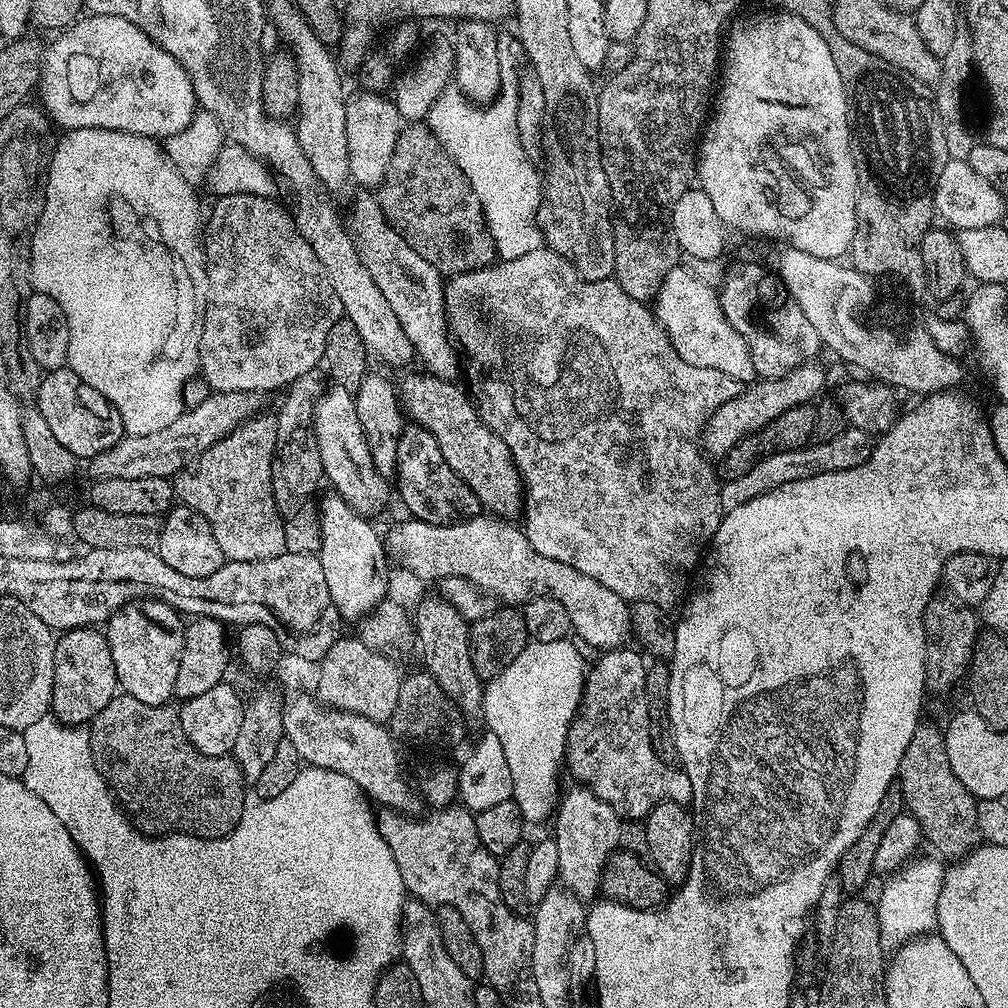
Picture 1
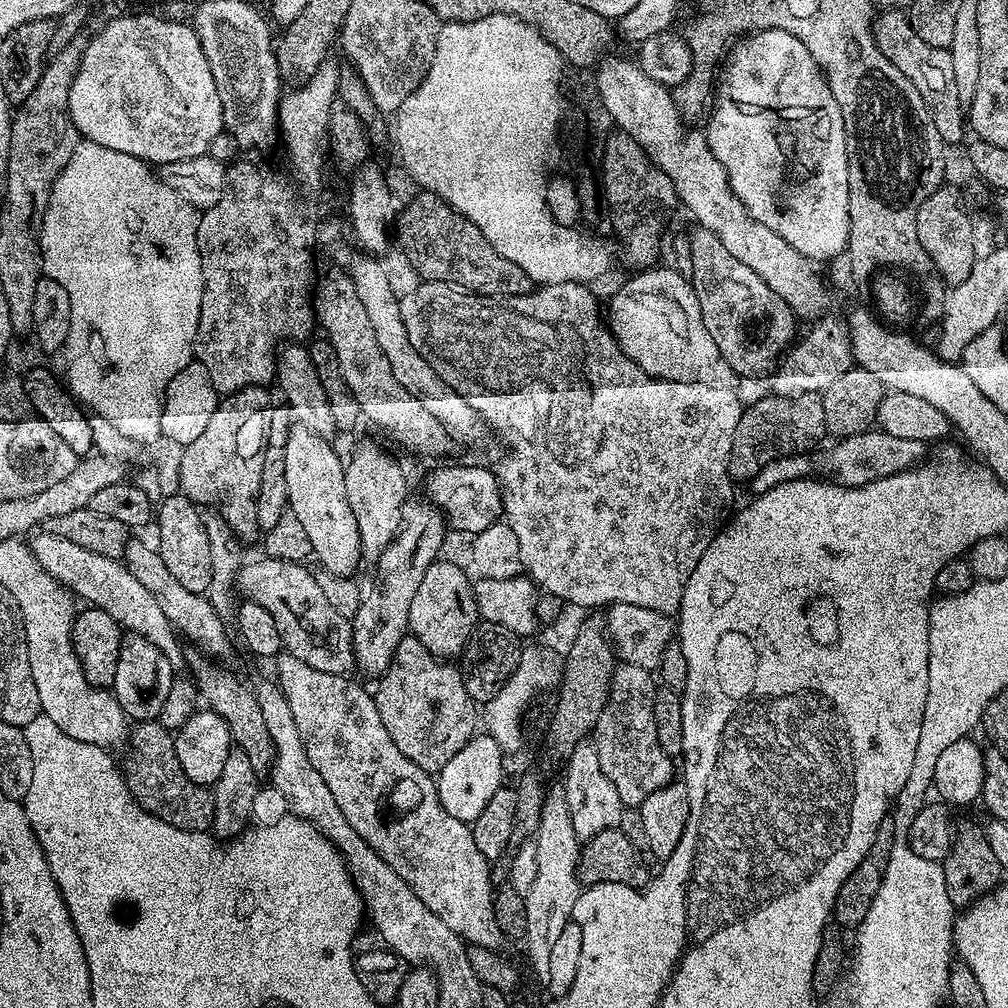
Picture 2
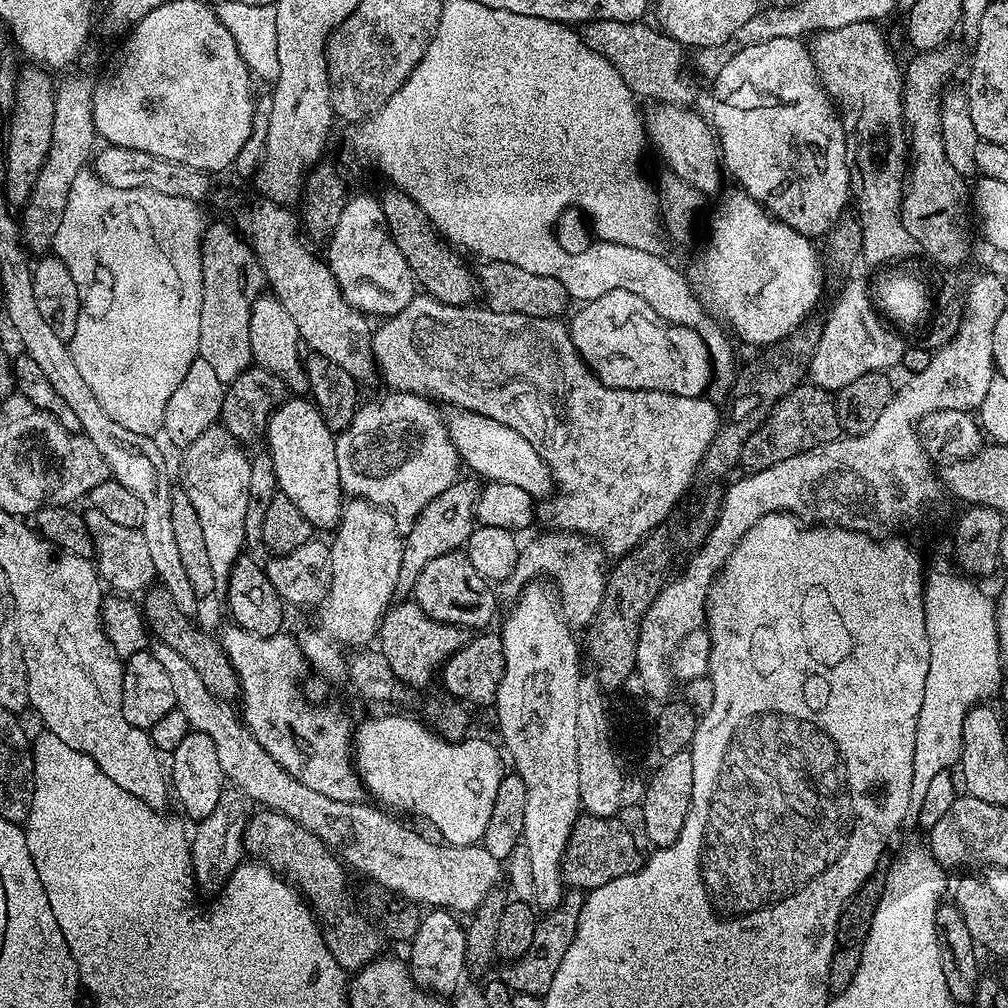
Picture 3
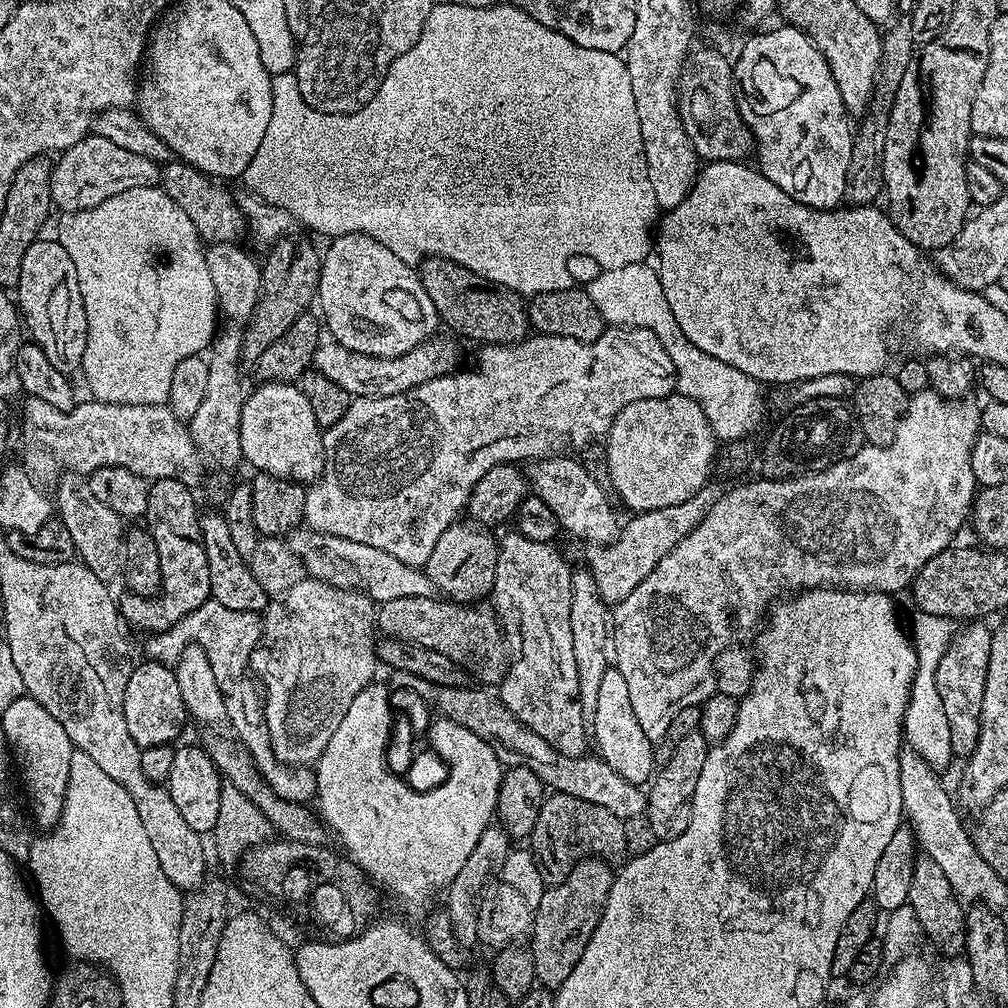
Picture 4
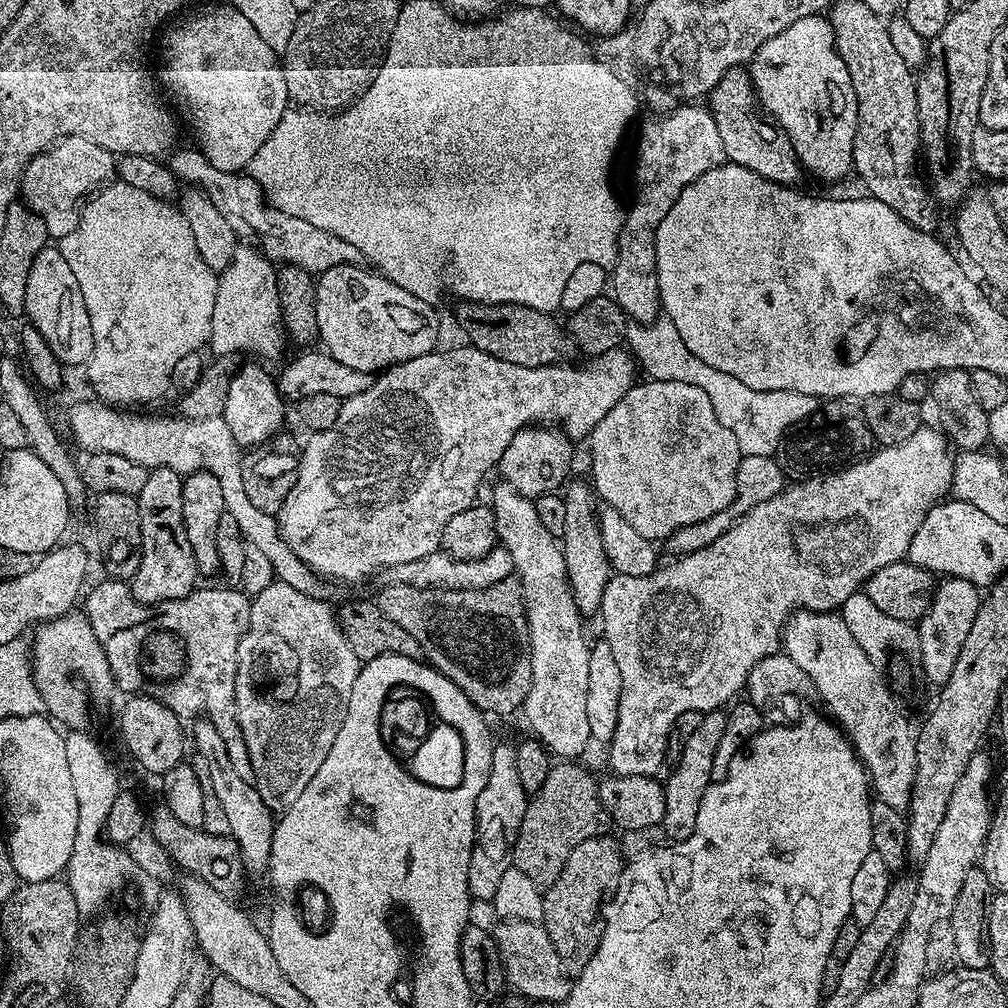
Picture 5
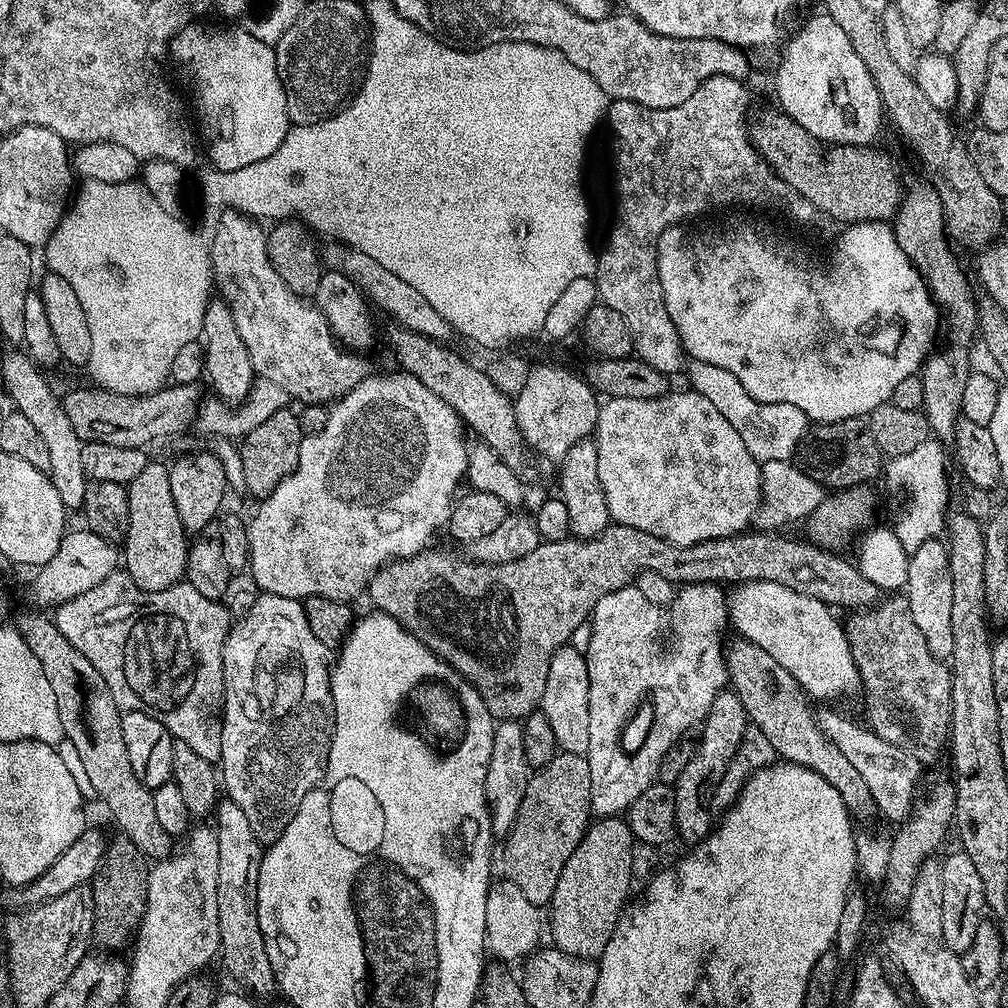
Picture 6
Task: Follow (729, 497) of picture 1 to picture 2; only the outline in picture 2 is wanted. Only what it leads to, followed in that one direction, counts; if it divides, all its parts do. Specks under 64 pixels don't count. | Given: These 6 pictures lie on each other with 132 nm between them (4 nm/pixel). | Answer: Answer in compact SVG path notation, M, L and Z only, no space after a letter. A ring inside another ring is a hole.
M869 430L862 434L846 436L837 439L835 443L833 448L828 448L825 452L817 451L812 455L787 456L770 462L770 466L758 470L756 477L750 481L750 488L753 488L753 493L756 494L769 492L774 486L785 484L791 480L803 480L811 477L813 473L819 474L829 481L844 484L848 488L857 488L863 484L874 482L878 478L890 478L898 475L899 472L909 471L913 465L925 459L925 457L923 458L924 448L926 448L925 441L894 438L894 434L886 434L879 430Z

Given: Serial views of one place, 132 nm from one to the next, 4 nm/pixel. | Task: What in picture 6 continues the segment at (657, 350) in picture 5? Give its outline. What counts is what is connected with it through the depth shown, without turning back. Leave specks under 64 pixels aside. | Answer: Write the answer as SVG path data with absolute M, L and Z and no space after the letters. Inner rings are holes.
M692 360L687 365L688 380L695 391L700 392L706 398L710 398L711 404L738 430L742 442L746 442L746 450L758 461L765 460L792 460L795 457L797 448L800 447L800 440L810 427L810 421L798 406L790 406L782 402L770 402L763 404L758 398L750 398L742 382L730 374L730 370L722 370L722 366L710 366L710 362Z

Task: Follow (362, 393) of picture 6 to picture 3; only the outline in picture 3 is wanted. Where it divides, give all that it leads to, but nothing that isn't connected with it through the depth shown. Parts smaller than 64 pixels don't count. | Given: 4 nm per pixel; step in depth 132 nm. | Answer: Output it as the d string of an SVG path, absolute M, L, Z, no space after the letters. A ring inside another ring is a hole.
M612 290L597 300L589 300L570 320L572 341L581 360L596 376L611 388L625 388L639 392L669 392L675 396L704 396L712 383L712 358L703 335L694 328L665 324L655 312L646 310L642 298L626 290ZM392 392L385 400L374 404L357 407L354 422L346 431L336 436L336 453L338 454L338 478L345 497L367 500L384 508L396 520L397 528L411 529L421 512L438 494L442 494L455 484L462 461L455 450L454 442L448 433L445 417L440 417L438 409L427 404L423 395L411 392Z

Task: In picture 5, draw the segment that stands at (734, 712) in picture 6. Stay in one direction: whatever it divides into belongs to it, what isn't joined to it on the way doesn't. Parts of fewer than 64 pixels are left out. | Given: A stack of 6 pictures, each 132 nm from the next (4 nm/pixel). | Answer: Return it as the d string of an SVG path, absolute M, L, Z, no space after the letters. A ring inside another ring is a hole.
M723 711L704 713L702 722L695 728L694 734L686 738L684 748L678 752L680 761L664 784L666 814L663 826L669 841L685 840L690 838L690 834L694 834L694 822L698 822L698 806L702 806L702 794L706 794L709 784L713 783L711 767L714 763L714 752L722 734L725 733L726 724L727 715Z

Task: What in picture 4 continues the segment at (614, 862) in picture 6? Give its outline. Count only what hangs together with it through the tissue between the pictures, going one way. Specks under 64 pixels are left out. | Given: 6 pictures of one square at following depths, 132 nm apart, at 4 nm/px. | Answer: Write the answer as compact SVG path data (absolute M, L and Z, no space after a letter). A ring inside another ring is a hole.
M589 858L580 861L562 882L545 887L538 909L538 924L530 933L530 953L536 971L535 979L543 987L557 989L570 978L570 970L578 966L582 950L590 942L604 913L606 898L612 889L614 868L609 861ZM564 904L564 908L556 908ZM540 924L544 928L540 928Z

